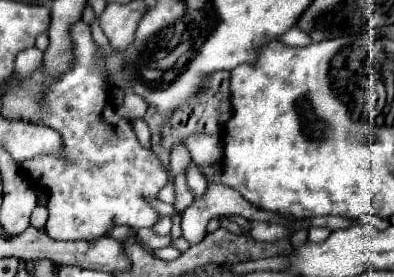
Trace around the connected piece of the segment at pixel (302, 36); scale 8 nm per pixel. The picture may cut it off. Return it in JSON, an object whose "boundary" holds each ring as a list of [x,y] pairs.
{"boundary":[[[300,28],[288,30],[284,36],[280,36],[280,40],[288,46],[308,46],[310,44],[310,36],[306,32],[302,32]]]}

